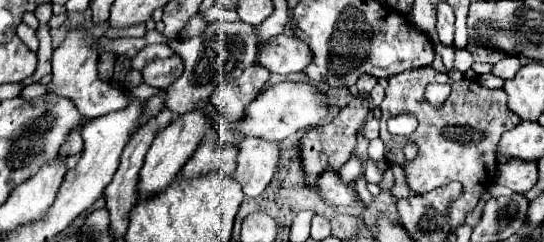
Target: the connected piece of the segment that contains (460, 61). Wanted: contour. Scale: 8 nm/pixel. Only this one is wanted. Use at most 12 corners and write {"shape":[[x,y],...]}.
{"shape":[[467,49],[455,51],[453,65],[465,75],[473,65]]}

